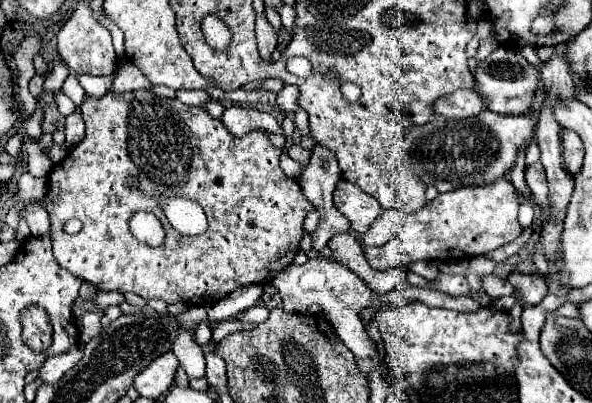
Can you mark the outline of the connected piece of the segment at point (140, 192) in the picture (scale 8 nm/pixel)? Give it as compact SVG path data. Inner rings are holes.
M133 91L133 93L123 93L123 95L117 95L117 93L105 93L103 97L99 99L93 99L93 97L85 97L83 99L83 105L81 105L81 111L83 111L83 121L85 121L85 137L81 143L77 143L75 147L71 147L69 155L57 163L53 167L53 171L49 173L47 177L47 193L39 199L39 201L33 201L35 205L43 207L47 213L49 213L49 219L51 219L51 241L53 241L53 255L55 259L59 261L61 267L69 269L73 275L77 275L79 279L95 285L99 291L119 291L119 293L135 293L139 297L143 297L145 301L147 299L163 299L167 303L187 303L187 305L197 305L197 307L209 307L217 301L221 301L225 295L229 295L233 289L237 287L243 287L243 285L249 285L249 283L259 283L259 285L265 285L265 283L271 283L271 279L275 277L277 271L281 271L283 267L287 267L293 257L297 255L299 251L299 241L303 237L303 219L305 215L313 209L313 205L305 199L301 187L299 187L299 181L297 179L291 179L283 173L281 169L281 149L275 147L271 141L269 141L269 135L263 133L263 131L253 131L253 133L247 133L243 137L235 137L231 135L221 119L213 119L205 113L203 107L189 107L189 105L183 105L179 103L177 99L161 99L157 97L153 91ZM129 179L137 179L137 187L131 187L129 185ZM167 197L185 197L185 199L193 199L195 203L199 203L209 219L209 229L199 235L199 237L187 237L187 235L179 235L167 221L165 213L163 213L163 205L161 205L161 199L167 199ZM137 211L149 211L153 213L163 229L165 229L165 243L161 247L149 247L141 241L135 239L135 235L129 231L129 221L133 217L133 213ZM69 219L81 219L83 223L83 229L77 233L77 235L67 235L67 233L61 233L63 225L69 221Z

